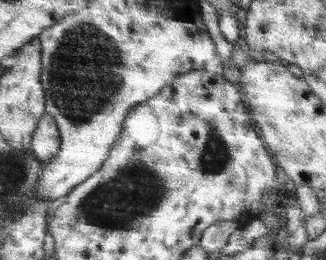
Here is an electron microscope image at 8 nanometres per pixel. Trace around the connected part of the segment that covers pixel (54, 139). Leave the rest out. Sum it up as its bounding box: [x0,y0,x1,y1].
[33,113,62,161]

